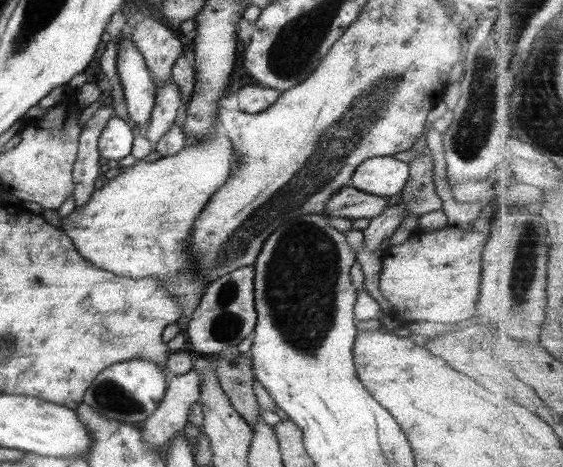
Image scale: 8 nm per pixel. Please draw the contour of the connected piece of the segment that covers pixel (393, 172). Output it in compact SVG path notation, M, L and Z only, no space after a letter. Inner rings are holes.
M393 156L362 161L352 175L353 187L362 192L391 198L405 187L410 166Z

